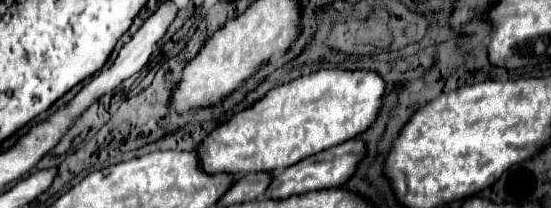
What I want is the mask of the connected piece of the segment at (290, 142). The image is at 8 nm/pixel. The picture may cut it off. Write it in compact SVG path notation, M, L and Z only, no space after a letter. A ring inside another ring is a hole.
M318 71L312 75L298 77L286 85L270 89L252 107L232 115L228 121L220 123L204 141L198 143L196 155L204 173L262 173L262 171L282 171L310 155L316 155L328 147L340 145L358 133L366 131L376 119L382 107L384 81L372 71Z

